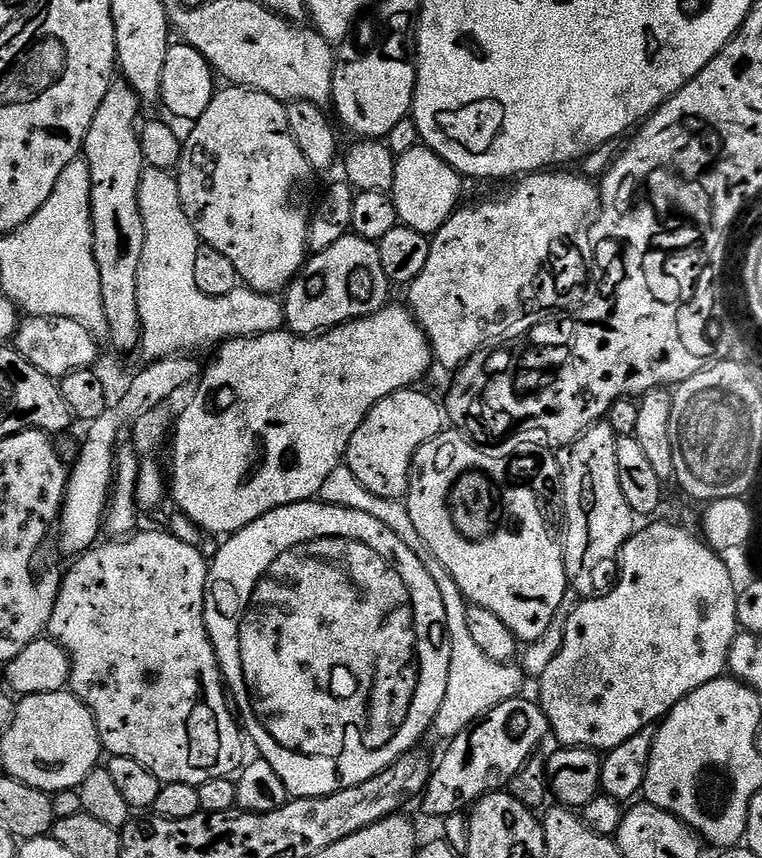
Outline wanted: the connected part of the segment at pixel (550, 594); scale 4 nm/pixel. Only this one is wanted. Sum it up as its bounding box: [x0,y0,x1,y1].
[406,430,570,642]

